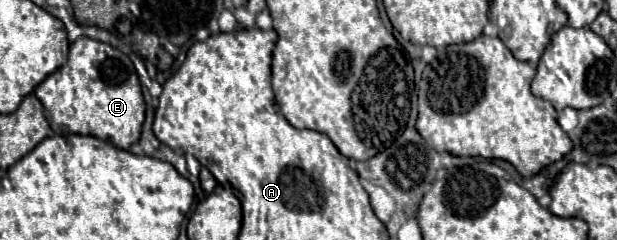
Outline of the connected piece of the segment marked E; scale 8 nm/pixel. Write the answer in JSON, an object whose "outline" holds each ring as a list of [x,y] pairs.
{"outline":[[[90,37],[74,41],[66,65],[48,75],[34,93],[50,113],[52,121],[66,133],[92,135],[126,151],[140,139],[144,97],[136,69],[128,55],[108,43]]]}

